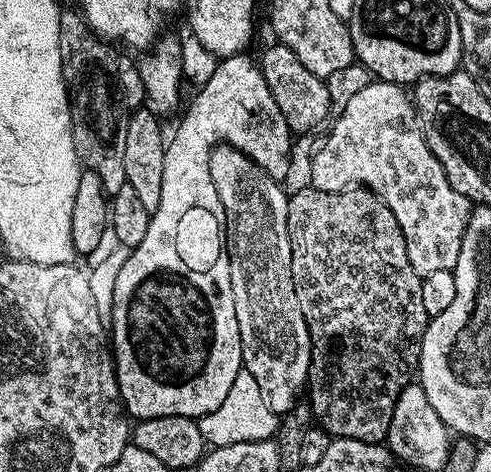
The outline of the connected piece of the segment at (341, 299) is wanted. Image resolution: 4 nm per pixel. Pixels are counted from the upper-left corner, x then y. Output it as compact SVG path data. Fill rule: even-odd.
M305 187L288 199L288 234L290 235L290 259L292 260L292 278L294 291L298 295L298 307L302 307L302 315L306 319L306 327L312 336L312 362L308 368L306 400L312 407L315 424L329 434L332 439L358 439L371 445L387 442L390 431L390 415L394 415L394 403L398 403L398 395L413 384L414 374L420 364L420 348L424 332L429 323L426 307L422 307L422 277L414 271L410 263L410 255L406 255L406 239L402 235L402 227L398 227L398 219L394 219L394 211L386 207L386 203L376 193L363 187L334 191L322 191Z

